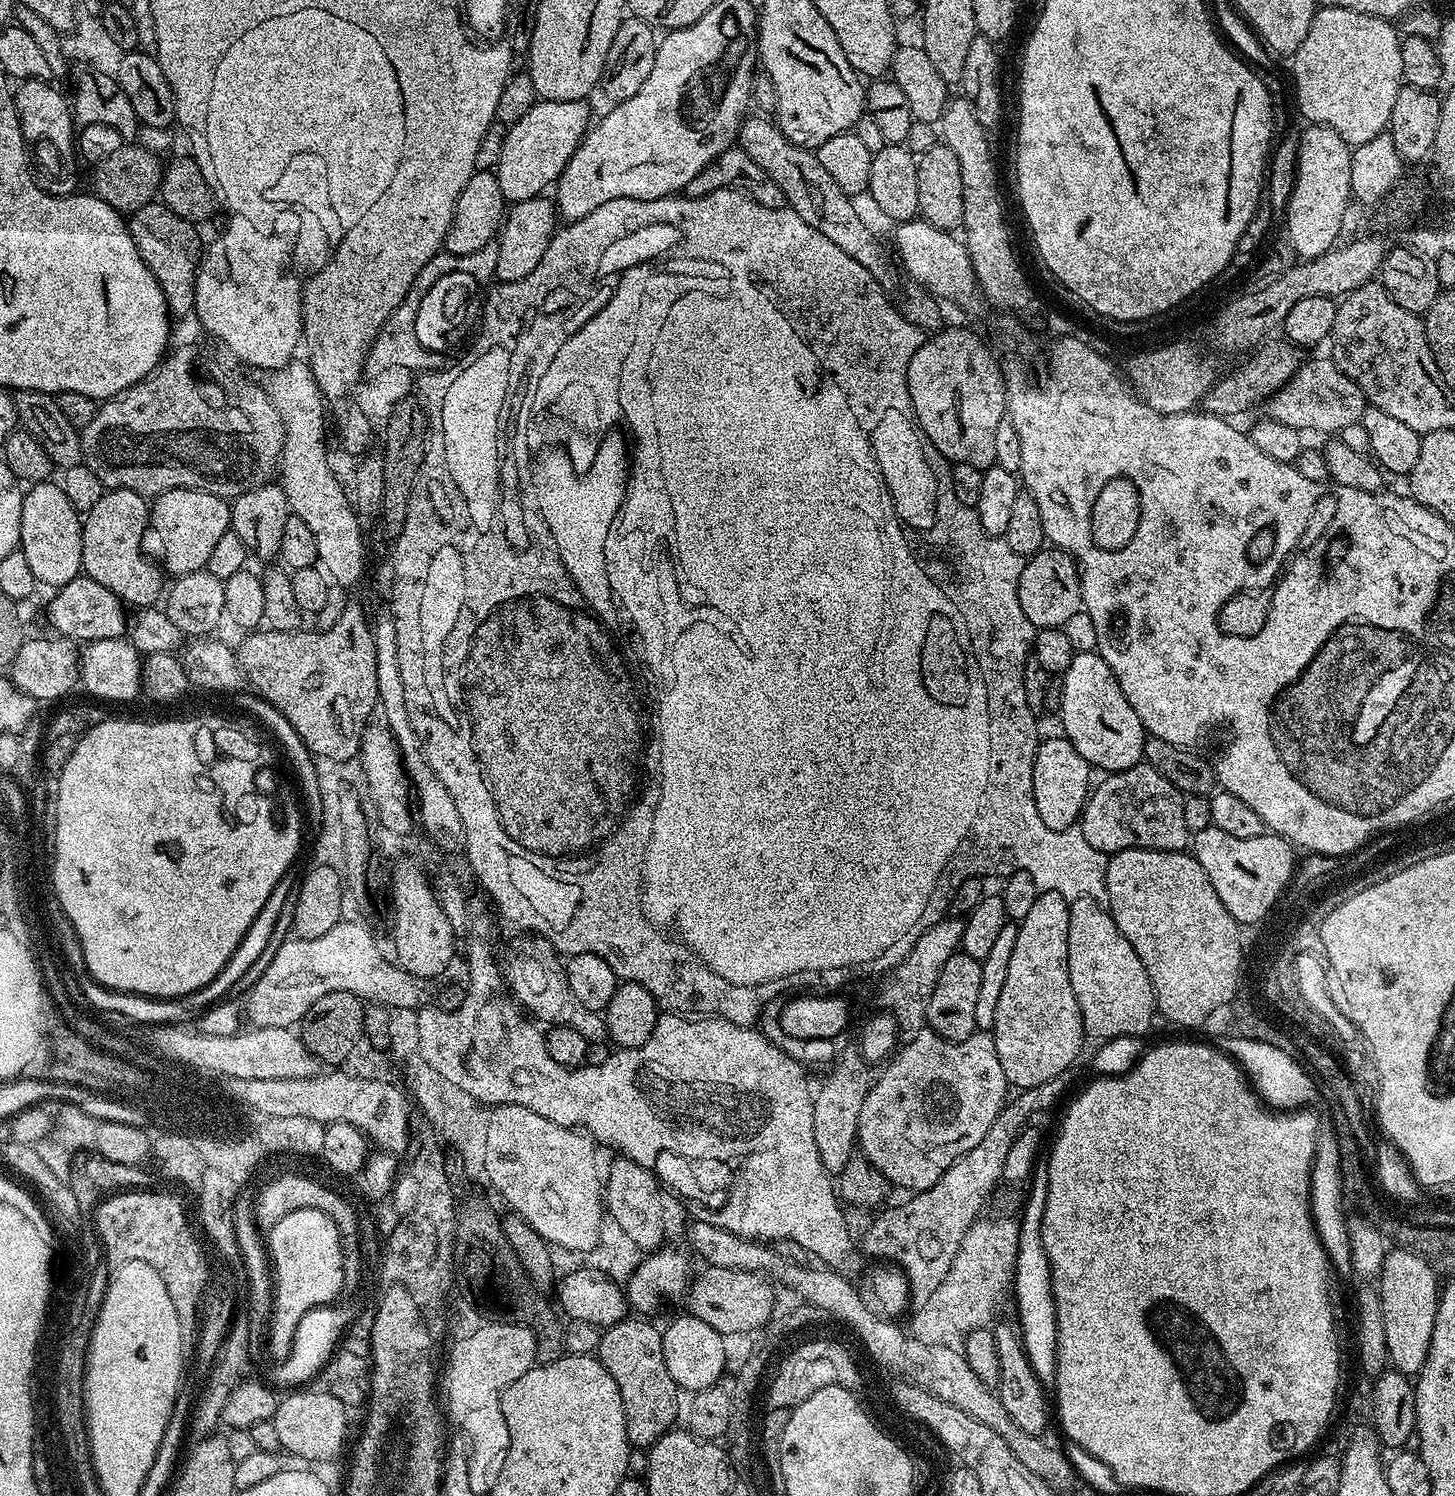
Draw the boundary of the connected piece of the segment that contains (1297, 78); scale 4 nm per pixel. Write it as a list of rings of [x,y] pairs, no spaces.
[[[1321,7],[1306,42],[1291,57],[1296,104],[1305,121],[1333,128],[1349,146],[1370,142],[1388,127],[1394,98],[1402,86],[1401,37],[1380,16],[1345,8]]]

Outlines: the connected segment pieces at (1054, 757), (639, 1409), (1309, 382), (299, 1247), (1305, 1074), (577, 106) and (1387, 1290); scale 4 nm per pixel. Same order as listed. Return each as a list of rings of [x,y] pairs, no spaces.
[[[1057,734],[1037,743],[1034,758],[1034,806],[1038,806],[1038,814],[1050,831],[1064,834],[1067,828],[1077,827],[1090,795],[1092,775],[1093,769],[1086,758],[1082,758],[1082,754],[1078,754],[1078,750],[1074,750],[1074,746],[1063,735]]]
[[[632,1319],[620,1320],[599,1333],[598,1359],[622,1394],[629,1445],[633,1449],[647,1450],[658,1442],[658,1438],[673,1431],[678,1420],[678,1389],[674,1378],[670,1378],[670,1370],[666,1370],[661,1329],[647,1324],[644,1321],[647,1319]]]
[[[1305,359],[1297,372],[1292,375],[1291,380],[1276,391],[1273,396],[1269,396],[1266,401],[1267,419],[1286,422],[1286,426],[1299,428],[1312,432],[1332,432],[1328,434],[1339,434],[1343,428],[1351,424],[1359,424],[1364,419],[1366,401],[1364,392],[1348,375],[1340,369],[1337,364],[1332,363],[1331,359],[1308,360]]]
[[[294,1210],[294,1214],[286,1214],[282,1222],[278,1222],[267,1233],[266,1248],[270,1253],[270,1264],[274,1269],[274,1299],[270,1309],[272,1329],[268,1332],[268,1352],[276,1362],[288,1357],[294,1346],[294,1334],[298,1330],[298,1322],[308,1312],[322,1308],[322,1301],[328,1300],[336,1288],[340,1288],[340,1252],[336,1252],[336,1232],[332,1232],[332,1219],[318,1210]]]
[[[1226,1038],[1218,1040],[1218,1047],[1226,1056],[1232,1057],[1248,1077],[1255,1093],[1273,1110],[1300,1110],[1315,1098],[1318,1084],[1309,1069],[1287,1052],[1270,1042],[1258,1042],[1254,1038]]]
[[[540,100],[526,114],[522,114],[516,124],[509,127],[506,146],[502,146],[502,158],[494,169],[505,201],[534,198],[555,185],[563,174],[564,167],[588,134],[590,121],[593,119],[588,106],[583,100]]]
[[[1400,1250],[1389,1251],[1378,1277],[1382,1322],[1386,1322],[1388,1358],[1391,1367],[1395,1371],[1403,1372],[1409,1378],[1415,1377],[1419,1373],[1432,1345],[1434,1318],[1436,1317],[1436,1306],[1438,1303],[1438,1284],[1436,1288],[1435,1278],[1437,1279],[1431,1265],[1426,1266],[1425,1264],[1420,1264],[1419,1258],[1416,1256],[1407,1256]]]

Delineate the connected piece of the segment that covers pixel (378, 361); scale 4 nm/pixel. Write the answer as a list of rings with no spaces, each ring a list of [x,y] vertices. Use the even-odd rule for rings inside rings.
[[[493,242],[482,246],[482,250],[478,250],[474,254],[455,256],[449,252],[441,251],[434,258],[430,258],[430,262],[426,262],[426,266],[422,266],[422,270],[418,270],[418,278],[414,278],[406,298],[402,298],[402,302],[396,307],[394,314],[384,323],[382,330],[376,336],[376,341],[368,351],[367,375],[369,377],[377,376],[382,374],[382,370],[390,370],[390,366],[402,366],[413,374],[424,374],[429,370],[439,369],[441,367],[440,360],[442,360],[441,353],[431,352],[426,346],[422,346],[422,342],[418,342],[416,333],[418,306],[422,306],[422,298],[426,298],[426,290],[430,290],[430,286],[434,286],[434,282],[438,282],[438,278],[446,278],[446,274],[451,272],[468,272],[475,280],[487,282],[489,279],[491,281],[496,275],[499,253],[500,244]]]

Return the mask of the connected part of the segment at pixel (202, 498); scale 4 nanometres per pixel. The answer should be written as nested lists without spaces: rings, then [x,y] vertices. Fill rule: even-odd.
[[[175,488],[155,497],[150,504],[150,528],[160,539],[160,548],[164,551],[162,564],[167,575],[175,578],[207,569],[210,553],[218,538],[230,531],[231,522],[229,501],[201,488]]]

